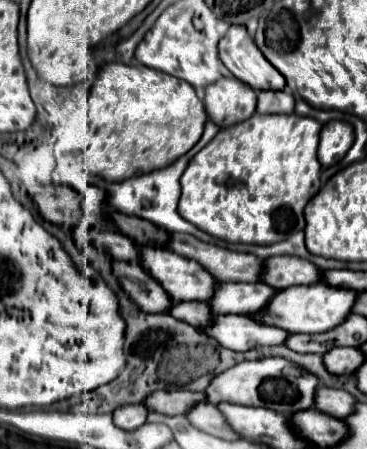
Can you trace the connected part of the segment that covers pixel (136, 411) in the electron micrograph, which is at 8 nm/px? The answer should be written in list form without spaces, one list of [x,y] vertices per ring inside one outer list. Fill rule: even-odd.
[[[130,404],[130,406],[120,406],[114,410],[114,424],[122,430],[136,430],[146,422],[148,410],[142,408],[142,404]]]

